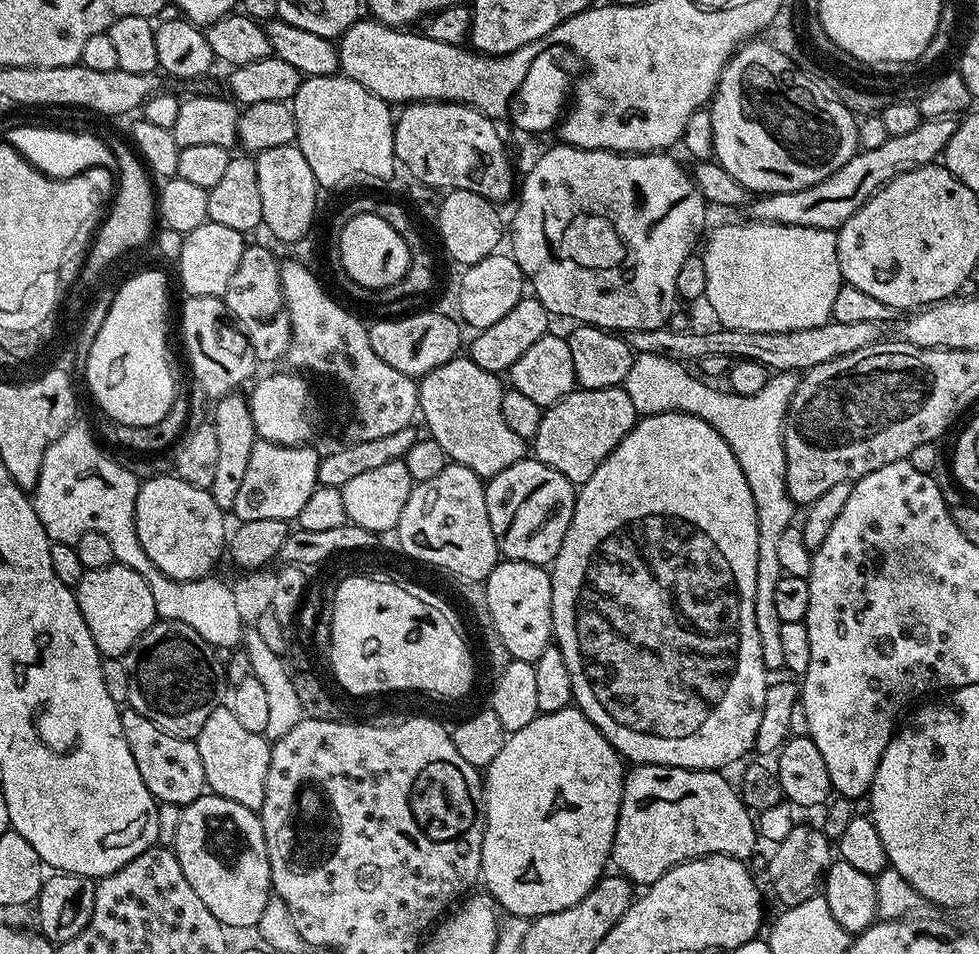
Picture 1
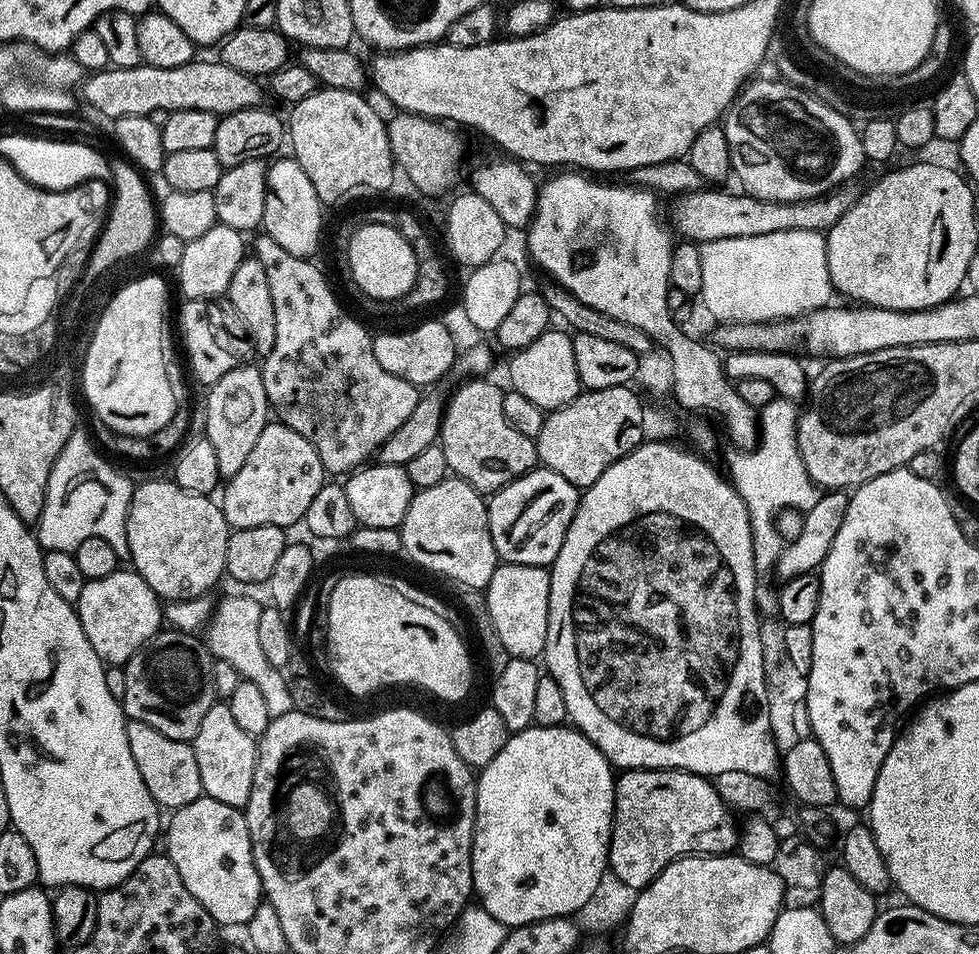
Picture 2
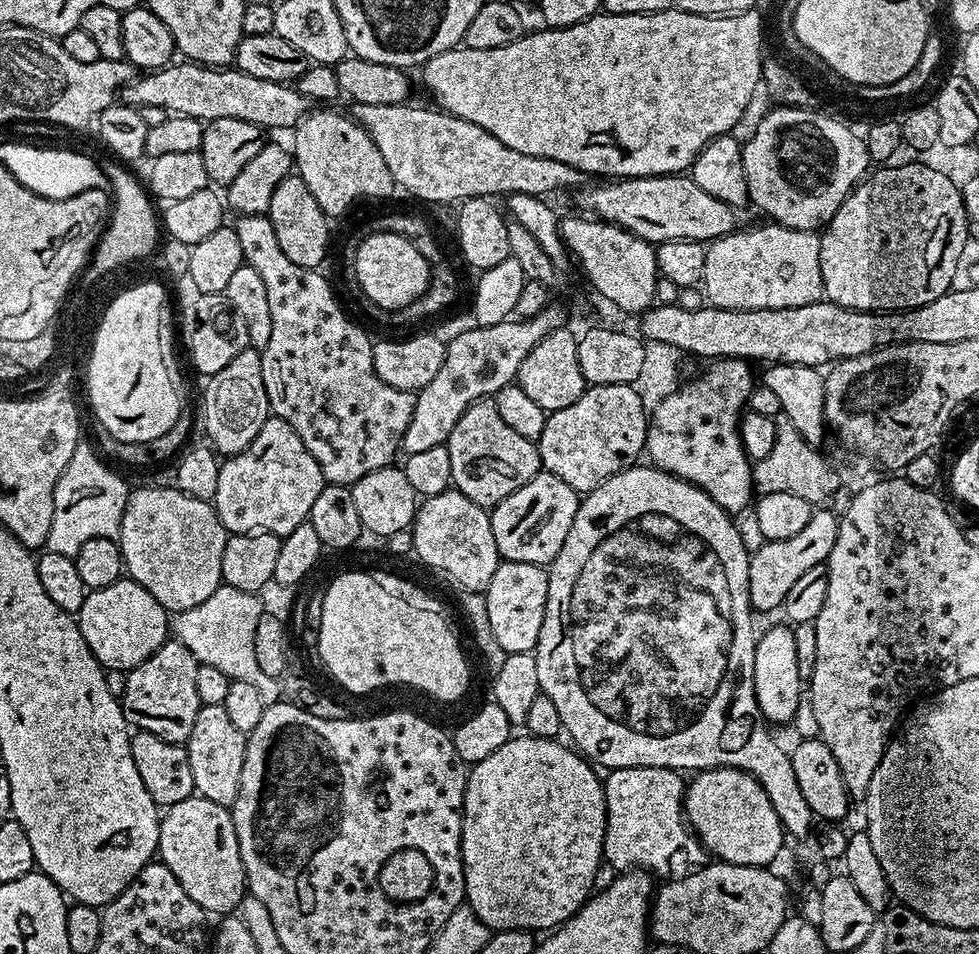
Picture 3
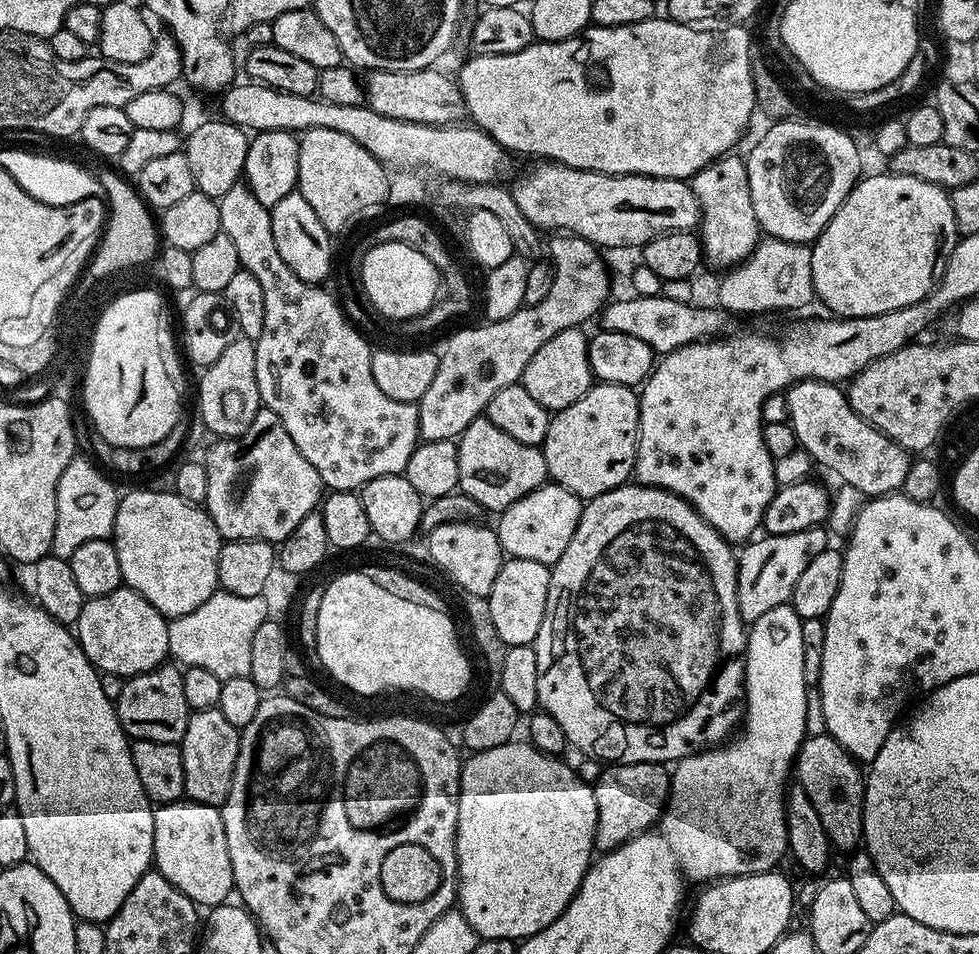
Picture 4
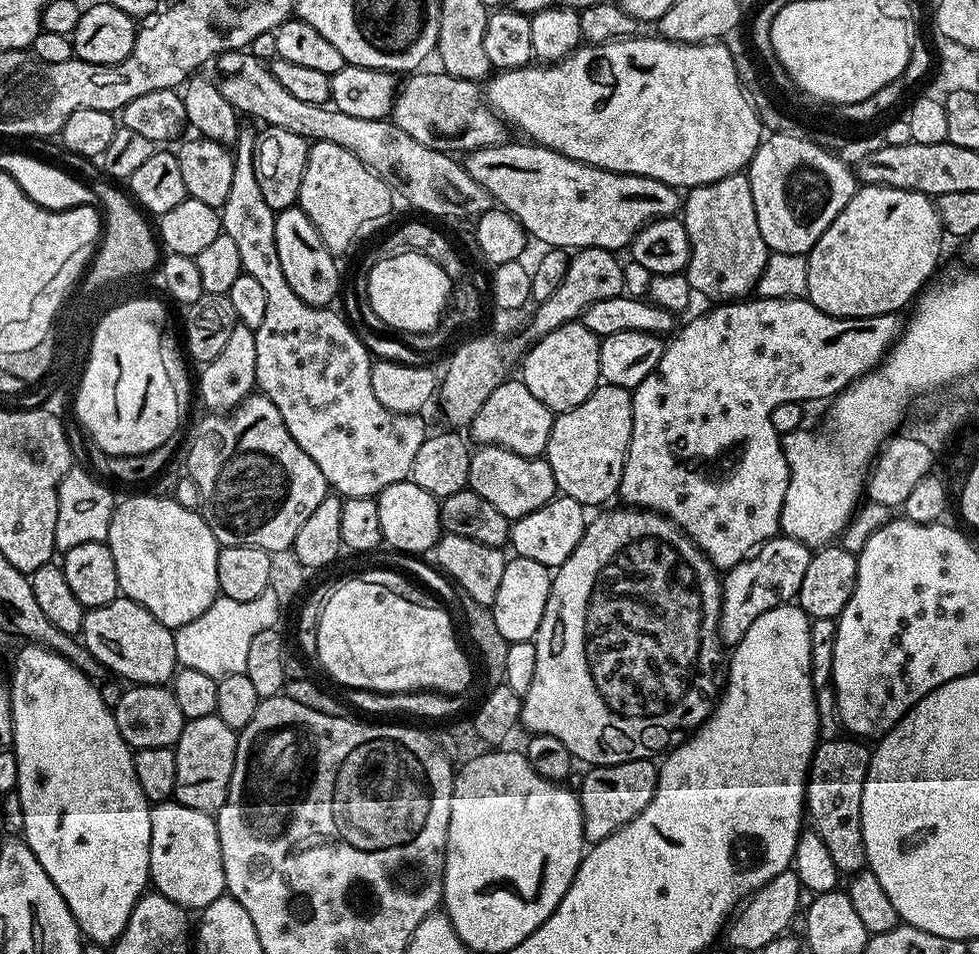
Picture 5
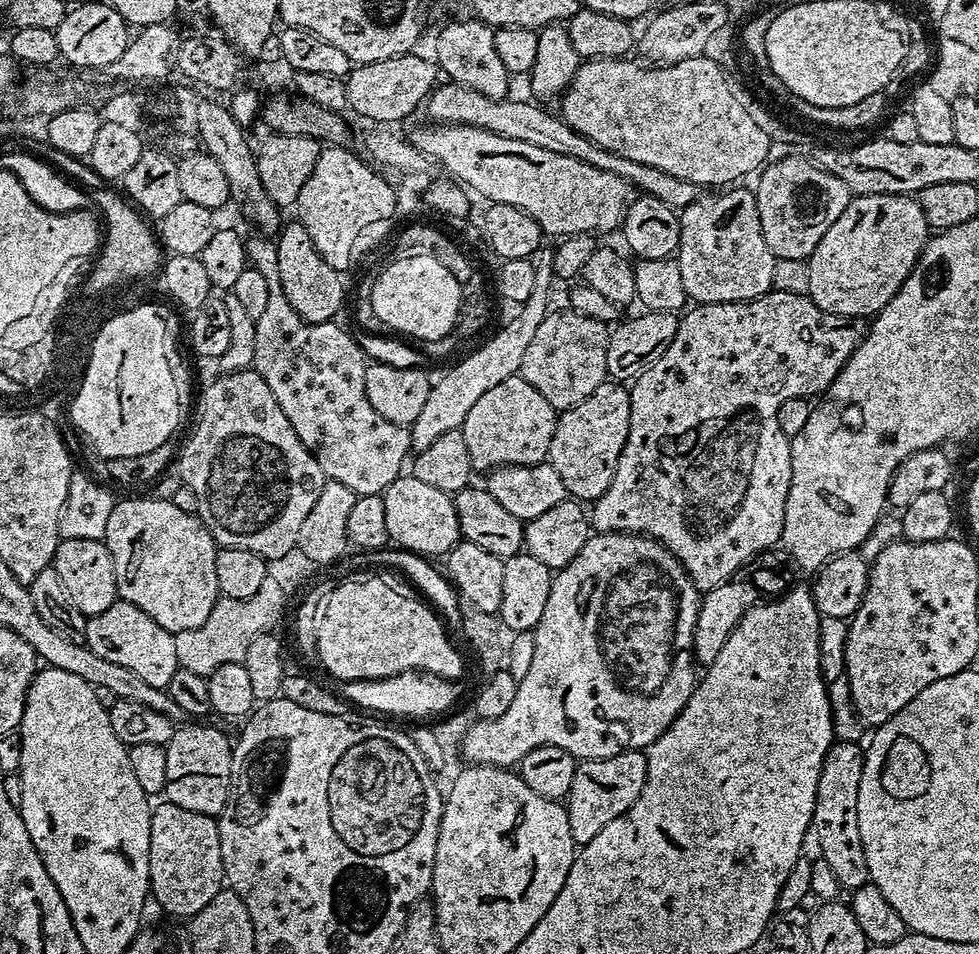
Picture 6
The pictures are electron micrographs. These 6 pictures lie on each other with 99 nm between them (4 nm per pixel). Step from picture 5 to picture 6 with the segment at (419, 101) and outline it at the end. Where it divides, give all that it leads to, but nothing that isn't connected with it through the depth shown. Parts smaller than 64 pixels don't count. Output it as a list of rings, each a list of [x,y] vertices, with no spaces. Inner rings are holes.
[[[444,82],[433,88],[432,93],[428,95],[426,101],[427,119],[441,124],[465,124],[482,130],[490,130],[490,134],[498,134],[502,138],[514,138],[514,142],[530,142],[530,146],[538,146],[541,150],[550,150],[550,154],[578,158],[578,162],[586,162],[598,170],[606,170],[606,174],[618,174],[618,178],[625,180],[637,193],[658,198],[658,202],[666,202],[666,206],[677,210],[690,206],[690,202],[694,202],[702,195],[701,185],[684,178],[678,178],[674,174],[666,174],[666,170],[658,170],[656,166],[646,166],[640,162],[634,162],[630,158],[622,158],[618,154],[590,142],[582,134],[578,134],[555,111],[552,111],[553,113],[547,112],[544,109],[547,107],[541,106],[531,99],[528,100],[507,98],[494,101],[464,85]]]

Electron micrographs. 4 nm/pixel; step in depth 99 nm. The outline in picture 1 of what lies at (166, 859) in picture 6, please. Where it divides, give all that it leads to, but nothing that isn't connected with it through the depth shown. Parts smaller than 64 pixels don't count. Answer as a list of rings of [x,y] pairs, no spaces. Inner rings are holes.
[[[205,794],[183,805],[176,824],[174,851],[194,894],[225,929],[255,929],[266,902],[274,895],[270,858],[259,815],[230,798]]]

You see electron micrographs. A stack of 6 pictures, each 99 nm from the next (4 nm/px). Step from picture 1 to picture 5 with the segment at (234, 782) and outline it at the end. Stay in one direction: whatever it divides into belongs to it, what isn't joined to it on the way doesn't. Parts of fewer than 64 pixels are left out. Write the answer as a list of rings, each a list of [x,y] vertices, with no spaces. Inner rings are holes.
[[[220,716],[194,718],[185,723],[182,734],[175,742],[176,790],[174,800],[194,810],[215,814],[226,802],[230,778],[236,757],[237,729],[226,726]]]

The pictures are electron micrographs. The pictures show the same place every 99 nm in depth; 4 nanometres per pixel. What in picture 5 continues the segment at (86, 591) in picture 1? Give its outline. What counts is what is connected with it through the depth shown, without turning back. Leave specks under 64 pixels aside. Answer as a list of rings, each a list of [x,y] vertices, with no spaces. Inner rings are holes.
[[[123,594],[106,602],[106,606],[85,611],[82,643],[90,650],[90,654],[94,654],[94,658],[98,658],[105,670],[115,674],[121,681],[131,682],[133,685],[167,685],[178,667],[173,629],[158,622],[158,618],[150,614],[150,610]]]

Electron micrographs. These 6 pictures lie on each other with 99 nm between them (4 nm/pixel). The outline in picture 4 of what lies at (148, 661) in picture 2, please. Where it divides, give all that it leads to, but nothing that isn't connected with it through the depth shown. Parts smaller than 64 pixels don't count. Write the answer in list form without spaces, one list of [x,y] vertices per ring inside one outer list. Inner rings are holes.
[[[165,662],[154,670],[125,679],[122,694],[115,705],[116,716],[128,737],[132,740],[179,744],[186,734],[190,715],[185,687],[182,686],[183,678],[183,671],[175,663]]]

